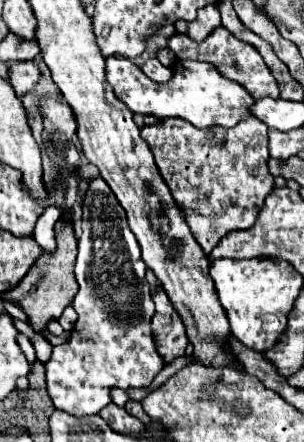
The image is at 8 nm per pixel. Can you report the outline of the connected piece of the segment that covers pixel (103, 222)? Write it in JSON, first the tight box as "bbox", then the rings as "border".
{"bbox":[45,177,165,417],"border":[[[91,177],[83,199],[83,221],[75,263],[79,293],[73,299],[73,307],[79,317],[71,331],[71,339],[53,347],[51,359],[45,363],[47,389],[57,409],[75,417],[95,415],[111,403],[111,387],[149,387],[155,375],[165,367],[149,323],[155,307],[145,271],[147,265],[141,259],[133,231],[129,231],[125,209],[117,203],[111,187],[101,177]]]}

